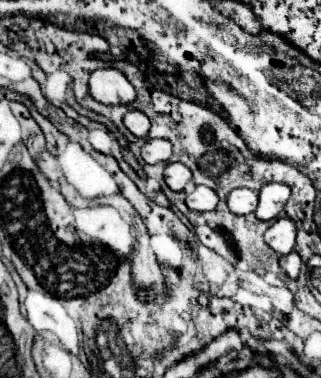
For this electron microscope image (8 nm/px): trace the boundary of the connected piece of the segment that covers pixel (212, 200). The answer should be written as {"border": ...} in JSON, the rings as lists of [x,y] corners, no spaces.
{"border":[[[196,185],[196,189],[186,197],[186,205],[190,211],[214,211],[218,205],[218,195],[204,185]]]}

